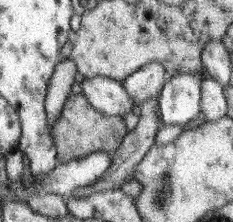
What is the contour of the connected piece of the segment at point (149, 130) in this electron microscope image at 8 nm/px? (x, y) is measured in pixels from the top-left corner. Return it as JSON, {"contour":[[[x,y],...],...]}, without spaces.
{"contour":[[[158,96],[141,104],[138,112],[141,116],[137,126],[127,134],[123,144],[112,152],[109,170],[101,181],[85,189],[89,196],[121,189],[123,184],[134,178],[137,165],[142,162],[147,151],[154,146],[155,136],[162,124],[158,116]]]}

